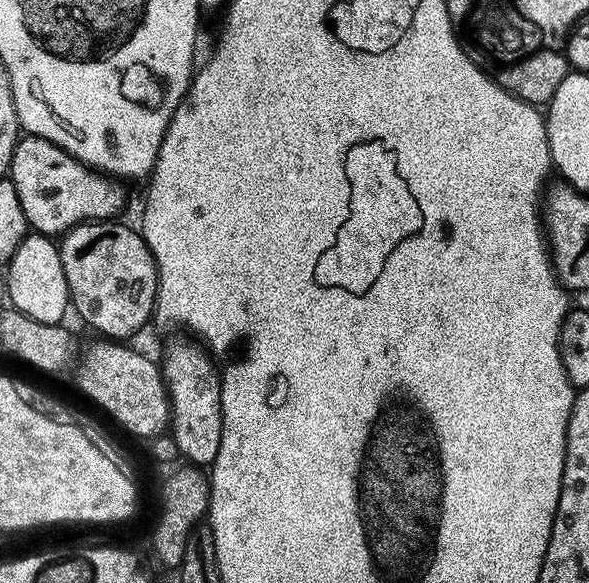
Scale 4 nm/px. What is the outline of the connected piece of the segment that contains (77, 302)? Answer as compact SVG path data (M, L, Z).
M93 221L91 223L79 223L77 227L72 227L64 232L59 240L60 256L62 257L62 269L66 273L66 285L68 286L68 298L70 307L73 312L80 314L80 319L84 323L89 323L97 336L103 337L105 340L128 341L131 335L136 335L143 329L147 323L153 318L156 309L156 286L158 285L158 273L156 272L156 258L150 253L150 249L146 245L144 236L140 234L135 226L127 227L121 221Z

